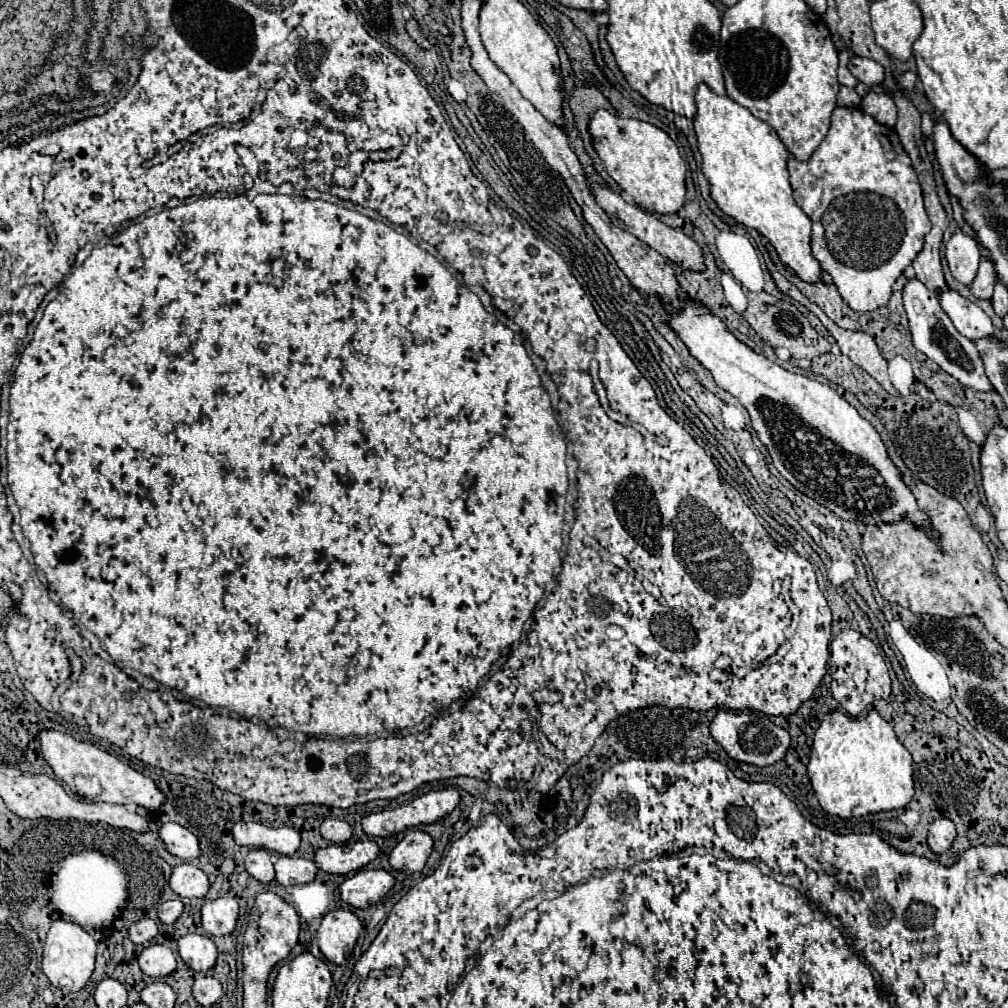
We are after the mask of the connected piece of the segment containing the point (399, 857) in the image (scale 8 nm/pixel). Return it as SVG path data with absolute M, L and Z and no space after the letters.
M410 830L392 850L390 866L406 874L420 872L432 852L432 846L434 846L434 840L430 838L430 834L422 830Z

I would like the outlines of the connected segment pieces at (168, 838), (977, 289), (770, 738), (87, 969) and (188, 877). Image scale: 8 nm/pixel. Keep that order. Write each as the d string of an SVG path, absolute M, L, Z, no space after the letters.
M168 822L160 828L160 840L164 842L166 850L178 858L192 860L202 854L200 840L188 828L184 828L176 822Z
M982 258L982 260L980 260L978 274L976 274L974 282L970 284L970 292L972 292L976 298L988 298L988 300L990 300L992 290L994 290L994 284L996 284L994 262L992 262L990 258Z
M720 710L716 718L710 724L712 738L726 750L726 754L734 760L756 764L756 766L770 766L784 758L788 746L790 746L790 734L768 720L762 712L750 712L750 714L736 714L728 710Z
M56 920L46 936L44 952L42 952L42 970L52 982L52 986L62 992L80 992L94 972L96 962L96 942L94 938L74 922Z
M180 864L172 868L170 888L182 898L204 898L210 888L210 882L200 868L192 864Z

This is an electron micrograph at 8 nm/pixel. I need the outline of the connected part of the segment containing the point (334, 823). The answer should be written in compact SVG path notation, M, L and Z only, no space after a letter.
M326 818L326 820L320 824L320 834L322 834L322 838L326 838L328 842L344 844L344 842L350 840L350 836L352 836L352 826L350 826L346 820L340 820L340 818Z

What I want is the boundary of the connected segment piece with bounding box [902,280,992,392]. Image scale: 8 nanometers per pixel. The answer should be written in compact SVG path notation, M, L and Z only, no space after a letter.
M910 280L904 286L902 296L904 296L904 308L906 308L908 322L910 322L910 332L912 332L914 346L922 354L926 354L930 360L934 360L950 376L960 380L964 386L974 388L974 390L982 390L982 392L992 390L992 384L984 374L984 366L982 366L982 360L978 356L978 350L976 350L974 342L968 340L966 336L962 336L954 328L952 320L948 318L948 314L938 304L938 294L928 290L920 280Z

